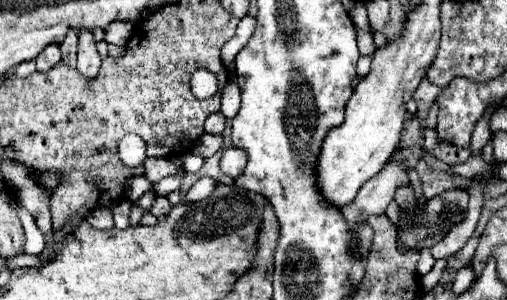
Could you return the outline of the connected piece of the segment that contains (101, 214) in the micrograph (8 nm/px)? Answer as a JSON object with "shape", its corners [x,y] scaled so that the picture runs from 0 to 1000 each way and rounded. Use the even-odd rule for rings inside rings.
{"shape":[[[193,693],[193,700],[181,700],[174,720],[170,720],[174,747],[189,767],[217,767],[225,760],[225,733],[221,733],[221,707],[213,693]]]}

